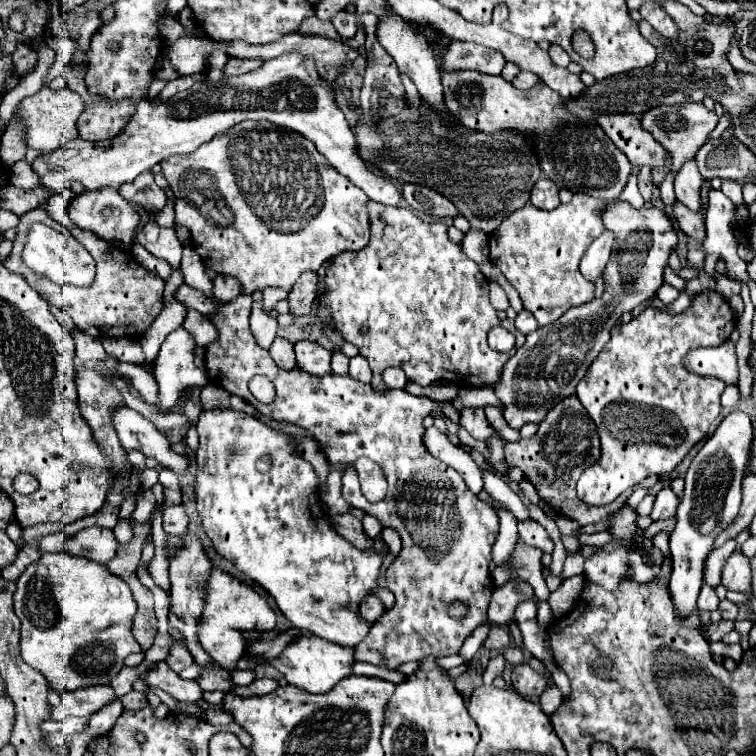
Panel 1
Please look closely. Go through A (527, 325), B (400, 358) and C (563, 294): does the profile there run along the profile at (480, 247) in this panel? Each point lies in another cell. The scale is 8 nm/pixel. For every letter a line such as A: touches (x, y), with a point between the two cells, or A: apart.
A: apart
B: touches (468, 256)
C: touches (488, 247)

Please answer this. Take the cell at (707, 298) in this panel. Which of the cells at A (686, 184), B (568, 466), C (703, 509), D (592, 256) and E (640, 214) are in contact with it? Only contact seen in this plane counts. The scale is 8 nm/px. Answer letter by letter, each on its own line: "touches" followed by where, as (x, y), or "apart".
A: apart
B: touches (598, 437)
C: touches (715, 425)
D: apart
E: touches (596, 356)

